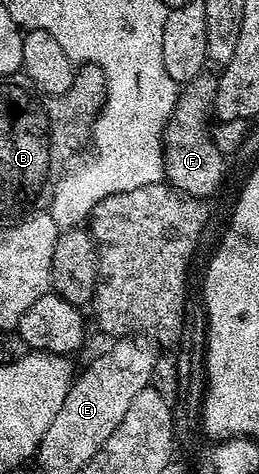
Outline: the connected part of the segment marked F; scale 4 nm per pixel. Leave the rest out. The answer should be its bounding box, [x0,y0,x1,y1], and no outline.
[163,75,225,199]

